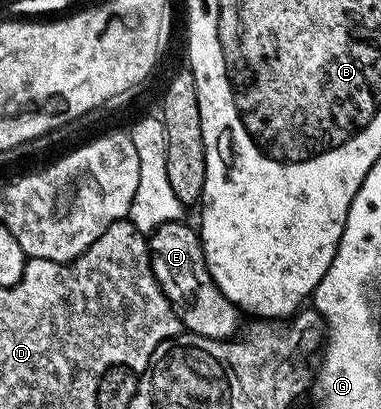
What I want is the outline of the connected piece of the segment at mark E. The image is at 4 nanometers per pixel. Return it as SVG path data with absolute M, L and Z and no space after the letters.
M185 220L164 223L149 234L150 266L185 332L225 341L237 334L240 310L216 287L206 266L199 230L186 224Z

